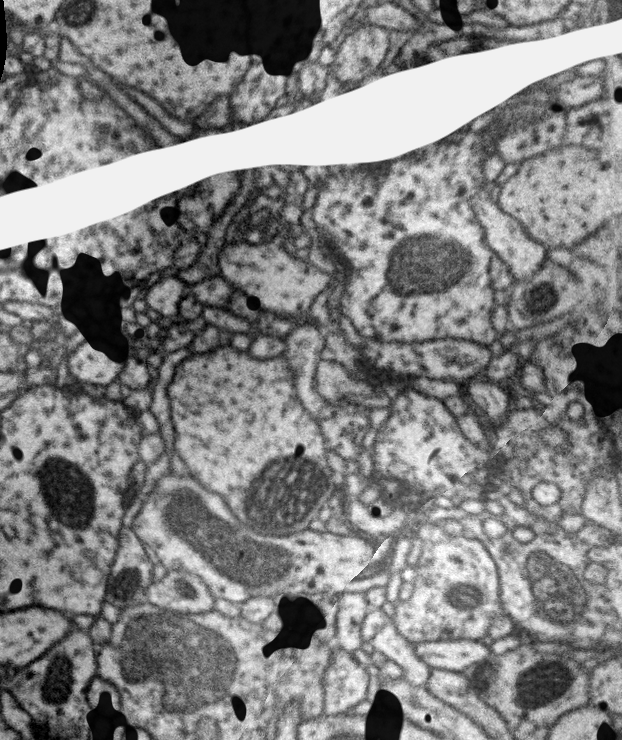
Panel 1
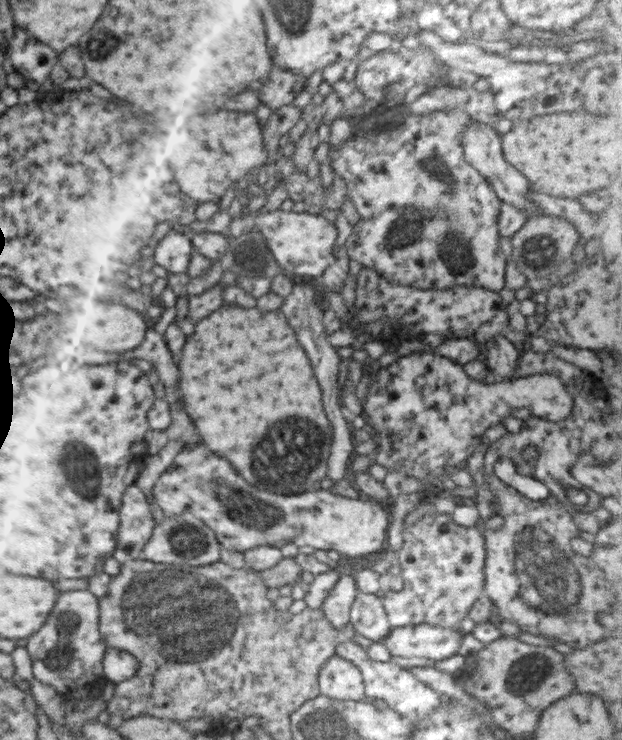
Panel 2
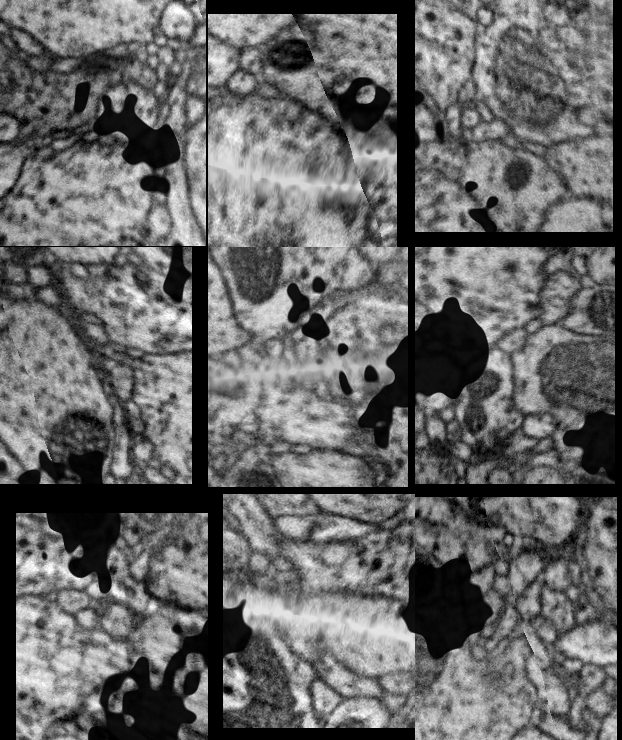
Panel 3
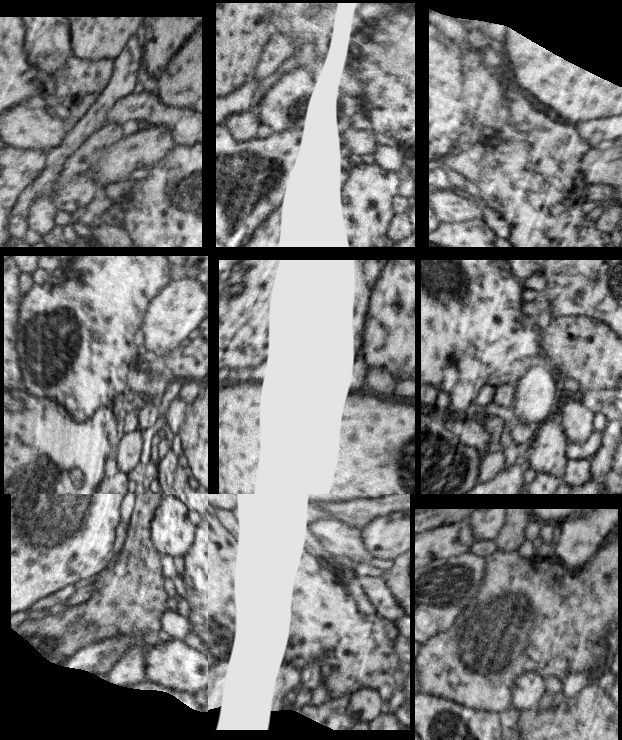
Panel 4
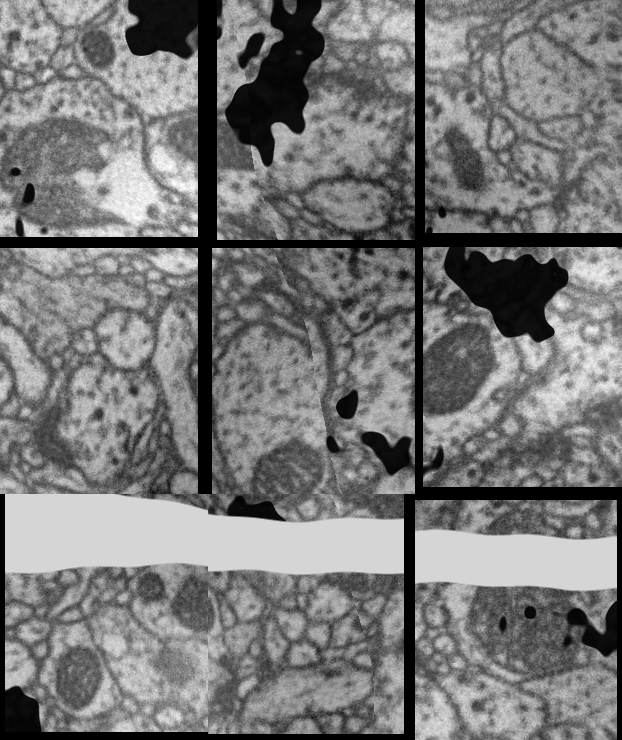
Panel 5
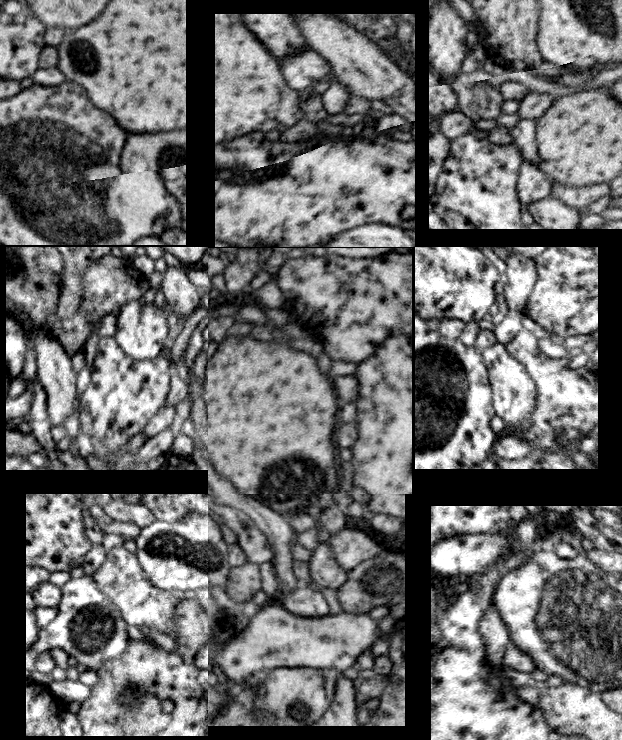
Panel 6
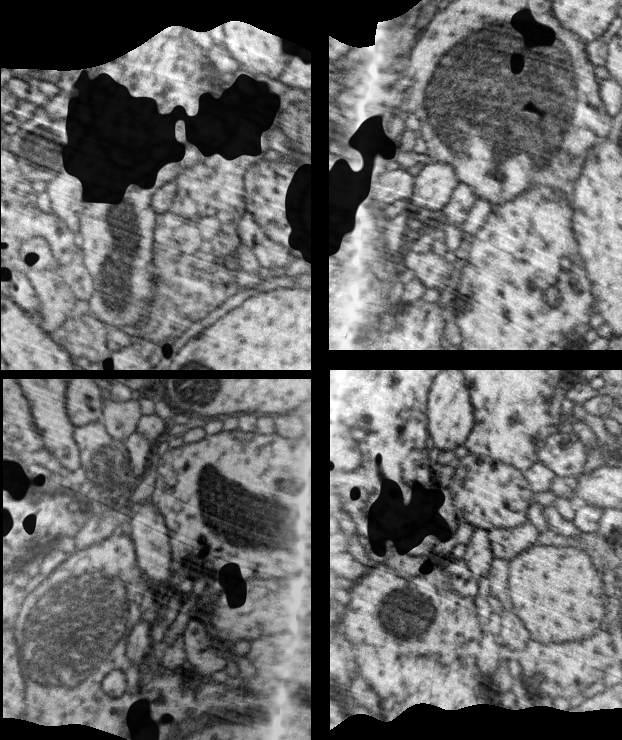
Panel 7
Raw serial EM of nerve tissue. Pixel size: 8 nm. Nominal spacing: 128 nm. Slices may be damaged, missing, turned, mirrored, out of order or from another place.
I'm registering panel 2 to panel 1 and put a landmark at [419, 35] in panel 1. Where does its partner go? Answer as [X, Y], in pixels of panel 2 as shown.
[444, 52]

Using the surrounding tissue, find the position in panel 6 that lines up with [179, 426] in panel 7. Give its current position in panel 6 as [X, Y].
[339, 497]

